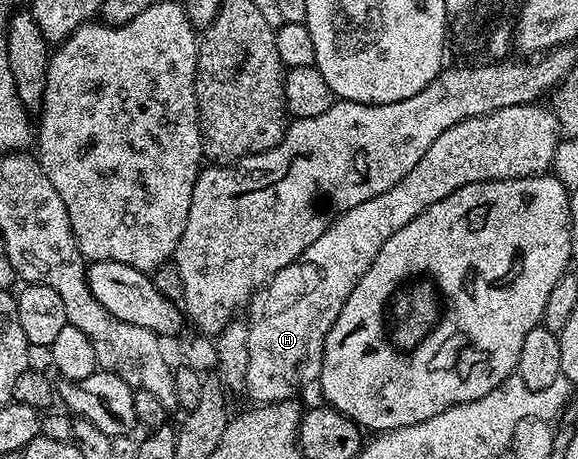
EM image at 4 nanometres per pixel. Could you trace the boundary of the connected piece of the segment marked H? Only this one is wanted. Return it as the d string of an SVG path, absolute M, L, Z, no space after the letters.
M520 103L492 111L489 115L480 115L457 123L447 129L447 133L435 137L435 145L431 145L431 149L419 157L419 165L415 165L415 169L411 169L403 181L387 189L387 193L379 193L379 197L371 197L371 201L363 201L363 205L355 205L355 209L342 211L336 216L327 230L311 241L311 245L307 245L300 259L279 269L279 273L275 273L275 277L271 277L260 291L256 291L247 304L249 332L245 391L254 399L252 402L257 405L282 403L284 399L294 398L300 387L308 383L316 384L320 380L325 338L331 325L335 325L335 317L339 317L347 297L351 297L351 289L355 289L363 273L367 273L379 249L383 249L386 241L399 229L403 229L403 225L435 205L435 201L443 201L443 197L455 193L455 189L468 183L482 183L488 179L517 179L521 175L548 172L558 142L557 118L548 106Z

